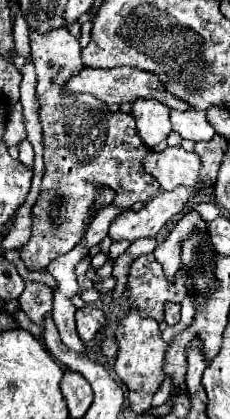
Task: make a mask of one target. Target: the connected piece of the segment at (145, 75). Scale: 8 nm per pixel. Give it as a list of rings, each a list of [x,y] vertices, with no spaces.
[[[84,68],[80,74],[76,74],[68,84],[66,84],[66,92],[86,92],[96,96],[98,100],[106,102],[106,104],[124,104],[124,102],[136,102],[140,98],[154,98],[160,100],[162,104],[170,106],[172,110],[190,110],[190,104],[184,102],[182,98],[166,92],[164,84],[158,80],[156,74],[146,72],[146,70],[138,70],[138,68]]]

